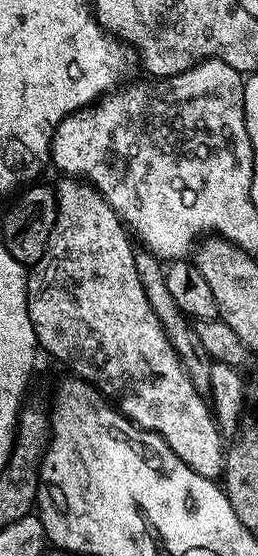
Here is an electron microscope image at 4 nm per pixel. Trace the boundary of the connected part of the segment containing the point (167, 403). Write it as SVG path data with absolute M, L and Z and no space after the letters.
M63 176L61 180L62 182L57 182L54 190L58 206L56 207L56 223L52 227L52 235L48 239L48 247L44 251L44 255L40 255L38 262L29 270L26 279L28 315L32 319L32 327L36 331L36 339L39 346L45 352L47 349L52 356L59 357L70 368L69 372L73 376L93 385L119 413L129 418L130 421L134 422L141 429L147 429L163 437L168 443L168 447L172 447L172 451L176 451L176 455L180 459L184 459L184 463L188 463L188 467L192 467L192 471L196 471L205 477L213 478L215 476L214 449L220 448L219 450L221 450L223 448L222 437L218 434L220 429L216 424L215 414L212 412L207 398L203 394L198 393L196 387L192 387L192 379L188 379L188 375L184 371L184 367L180 363L172 343L168 343L168 335L164 335L164 327L160 323L160 319L156 319L156 311L152 311L152 303L148 303L148 295L144 295L144 287L140 283L140 275L136 275L136 259L134 258L136 249L135 246L130 246L130 241L132 242L131 234L126 226L123 225L122 218L116 215L116 211L94 190L90 182L83 181L77 177L67 176Z

